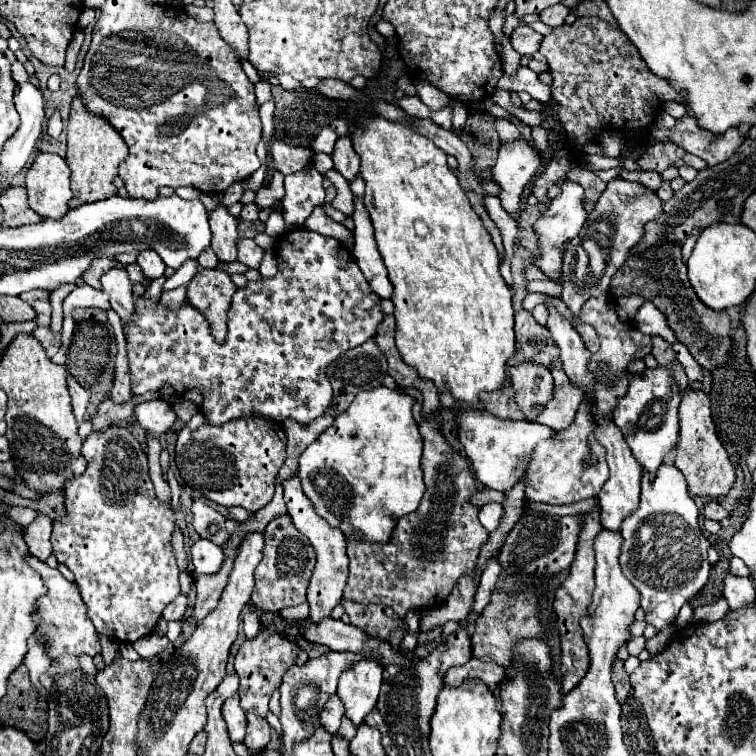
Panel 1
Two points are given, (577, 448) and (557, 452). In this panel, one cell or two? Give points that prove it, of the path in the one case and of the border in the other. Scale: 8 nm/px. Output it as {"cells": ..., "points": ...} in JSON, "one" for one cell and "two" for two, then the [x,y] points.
{"cells":"one","points":[[567,446]]}

